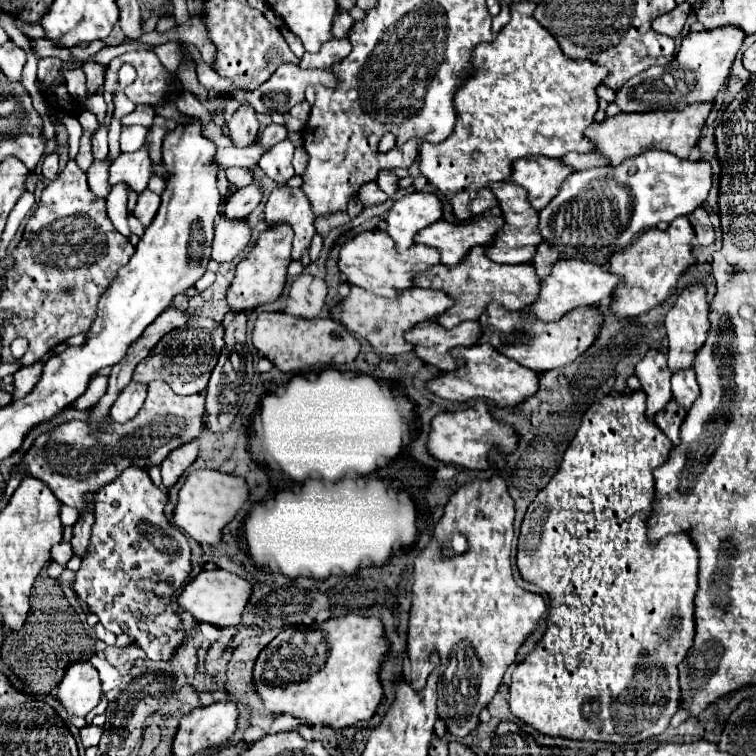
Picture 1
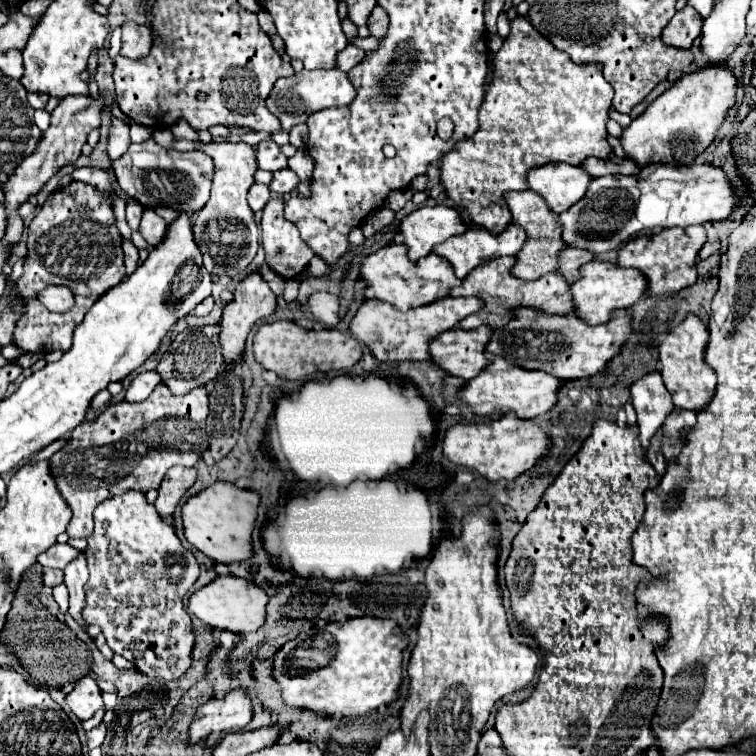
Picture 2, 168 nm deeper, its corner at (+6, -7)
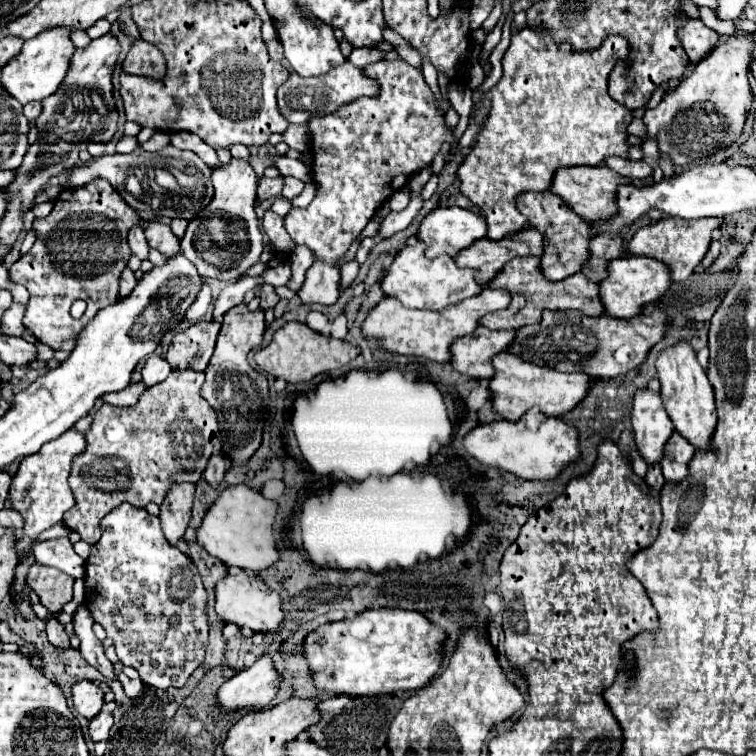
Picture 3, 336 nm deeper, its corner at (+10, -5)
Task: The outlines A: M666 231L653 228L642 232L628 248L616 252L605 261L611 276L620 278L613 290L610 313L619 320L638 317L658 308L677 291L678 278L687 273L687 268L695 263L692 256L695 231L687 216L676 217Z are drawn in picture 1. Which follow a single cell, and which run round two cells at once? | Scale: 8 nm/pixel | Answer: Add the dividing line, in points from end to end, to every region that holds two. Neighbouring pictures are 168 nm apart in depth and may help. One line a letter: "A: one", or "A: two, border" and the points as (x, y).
A: one

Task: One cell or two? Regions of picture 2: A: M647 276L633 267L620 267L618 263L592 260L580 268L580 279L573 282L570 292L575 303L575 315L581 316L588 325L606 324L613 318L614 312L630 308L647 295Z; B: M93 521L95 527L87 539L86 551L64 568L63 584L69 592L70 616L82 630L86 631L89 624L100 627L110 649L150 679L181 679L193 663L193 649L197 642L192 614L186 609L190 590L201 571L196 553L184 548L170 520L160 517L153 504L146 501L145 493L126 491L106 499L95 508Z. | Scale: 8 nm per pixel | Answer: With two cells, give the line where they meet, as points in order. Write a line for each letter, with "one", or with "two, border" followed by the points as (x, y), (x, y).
A: one
B: two, border (83, 553), (88, 569), (88, 579), (84, 585), (85, 606), (82, 615), (88, 624)

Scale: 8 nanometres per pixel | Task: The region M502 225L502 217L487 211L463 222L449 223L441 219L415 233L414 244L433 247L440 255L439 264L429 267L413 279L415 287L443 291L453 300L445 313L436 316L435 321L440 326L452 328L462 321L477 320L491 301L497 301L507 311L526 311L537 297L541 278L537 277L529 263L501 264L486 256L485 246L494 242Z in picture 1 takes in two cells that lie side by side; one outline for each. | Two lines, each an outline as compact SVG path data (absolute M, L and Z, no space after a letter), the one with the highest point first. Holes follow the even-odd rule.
M489 211L463 222L449 223L441 219L420 229L418 233L415 233L413 241L414 244L426 245L427 247L437 249L437 253L440 255L439 264L454 266L462 262L470 248L473 248L475 245L488 246L492 244L502 225L503 218L493 215Z
M475 245L470 248L462 262L454 266L433 265L413 279L415 287L443 291L453 300L452 306L446 309L445 313L436 316L435 321L440 326L452 328L462 321L477 320L491 301L497 301L507 311L526 311L528 305L531 305L537 297L541 278L537 277L529 263L512 265L496 263L486 256L485 249L485 246Z

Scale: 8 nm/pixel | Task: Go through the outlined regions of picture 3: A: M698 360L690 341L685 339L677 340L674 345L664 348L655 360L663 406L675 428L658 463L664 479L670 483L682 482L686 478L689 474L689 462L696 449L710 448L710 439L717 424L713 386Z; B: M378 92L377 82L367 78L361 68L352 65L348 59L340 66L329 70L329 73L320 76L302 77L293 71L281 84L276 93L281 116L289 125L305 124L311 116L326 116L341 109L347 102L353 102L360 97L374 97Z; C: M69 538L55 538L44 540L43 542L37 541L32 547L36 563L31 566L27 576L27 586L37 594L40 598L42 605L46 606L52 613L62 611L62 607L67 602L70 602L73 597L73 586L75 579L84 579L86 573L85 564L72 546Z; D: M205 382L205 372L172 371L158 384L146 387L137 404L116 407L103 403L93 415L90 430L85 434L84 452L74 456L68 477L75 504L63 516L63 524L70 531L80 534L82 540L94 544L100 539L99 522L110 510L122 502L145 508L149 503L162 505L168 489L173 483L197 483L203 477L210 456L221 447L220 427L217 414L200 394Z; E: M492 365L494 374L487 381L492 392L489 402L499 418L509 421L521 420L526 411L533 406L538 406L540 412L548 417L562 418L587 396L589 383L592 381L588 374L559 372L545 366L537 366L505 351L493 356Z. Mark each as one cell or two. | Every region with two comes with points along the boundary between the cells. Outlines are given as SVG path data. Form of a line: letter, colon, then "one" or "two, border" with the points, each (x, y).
A: two, border (675, 431), (677, 430), (697, 448)
B: one
C: two, border (36, 562), (60, 569), (74, 579)
D: one
E: one

